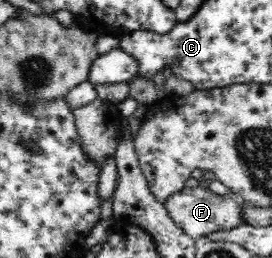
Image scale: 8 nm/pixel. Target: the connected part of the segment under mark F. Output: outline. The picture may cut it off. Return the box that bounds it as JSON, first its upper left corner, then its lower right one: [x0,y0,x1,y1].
[163,186,243,238]

